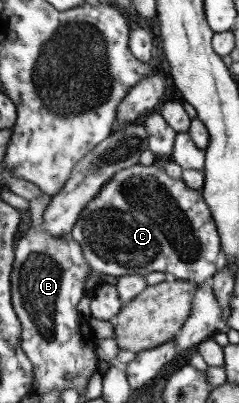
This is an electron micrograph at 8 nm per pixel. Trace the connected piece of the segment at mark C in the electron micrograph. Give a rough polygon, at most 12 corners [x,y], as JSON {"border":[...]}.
{"border":[[113,173],[69,233],[97,276],[213,276],[202,194]]}

